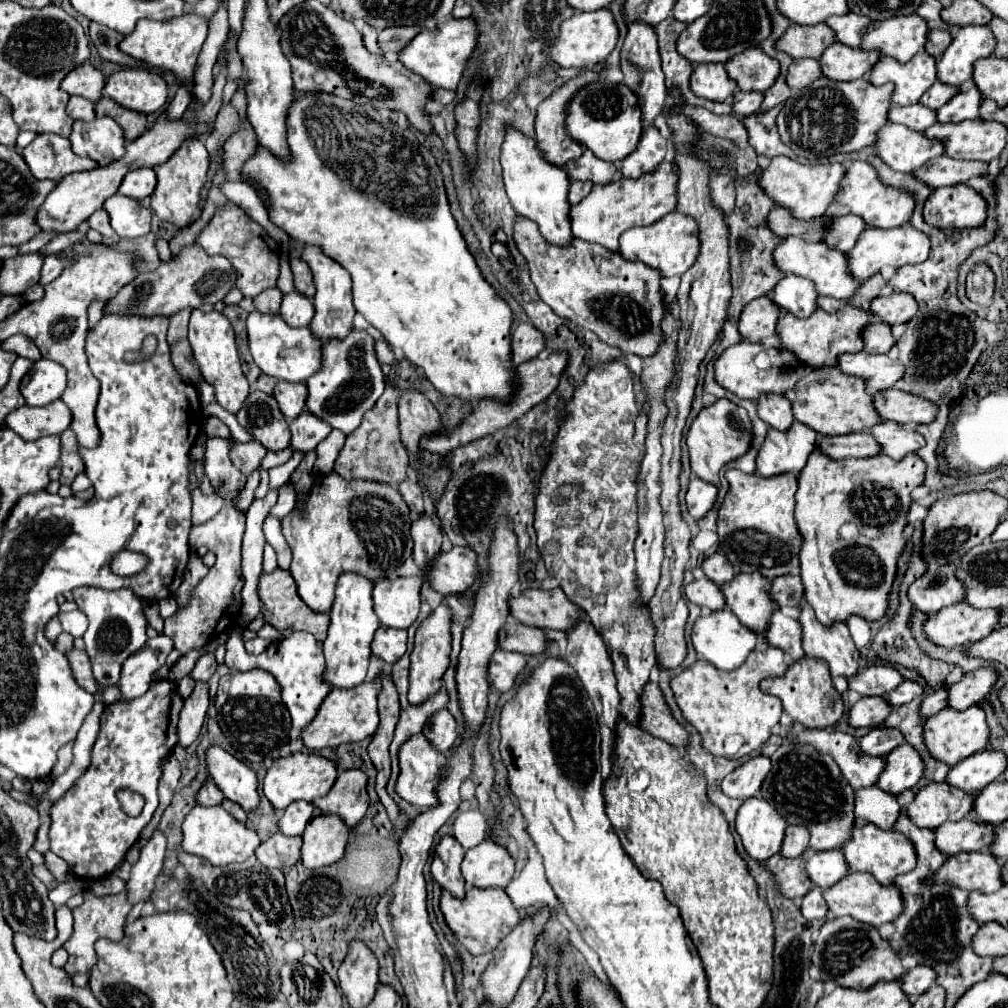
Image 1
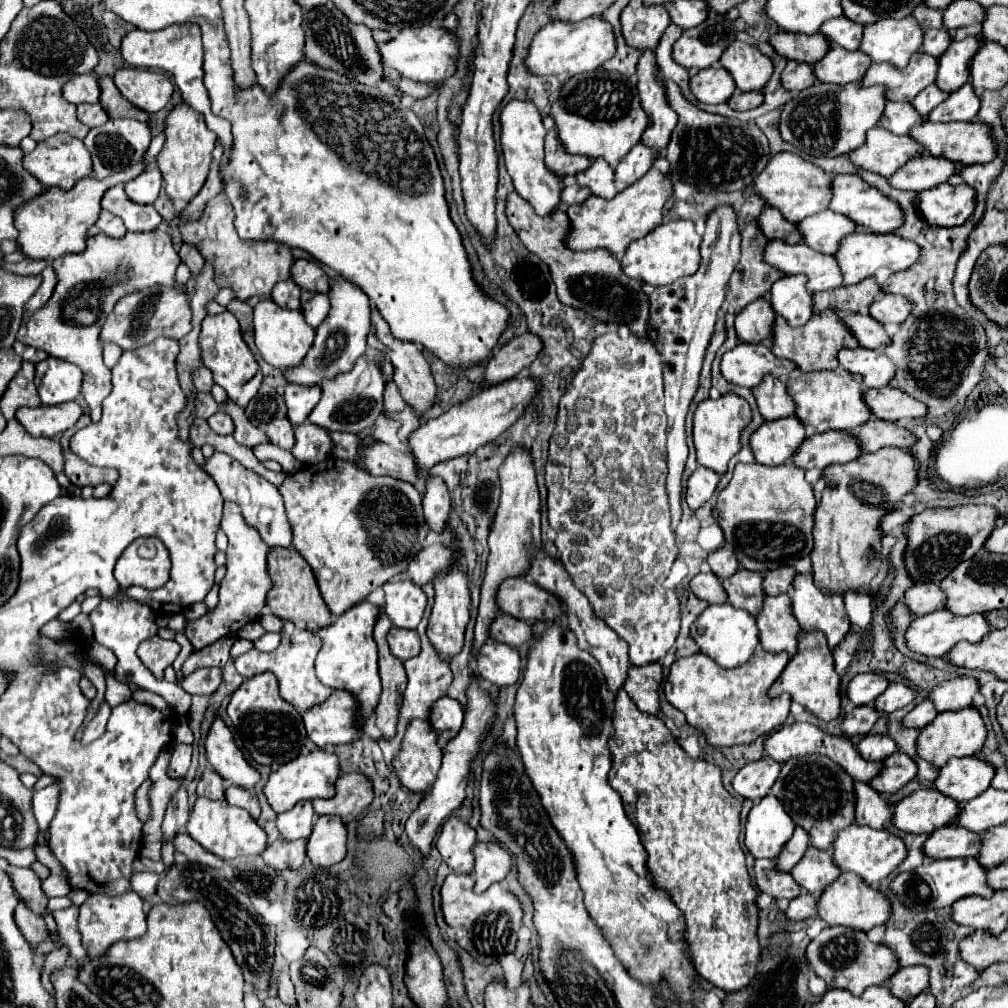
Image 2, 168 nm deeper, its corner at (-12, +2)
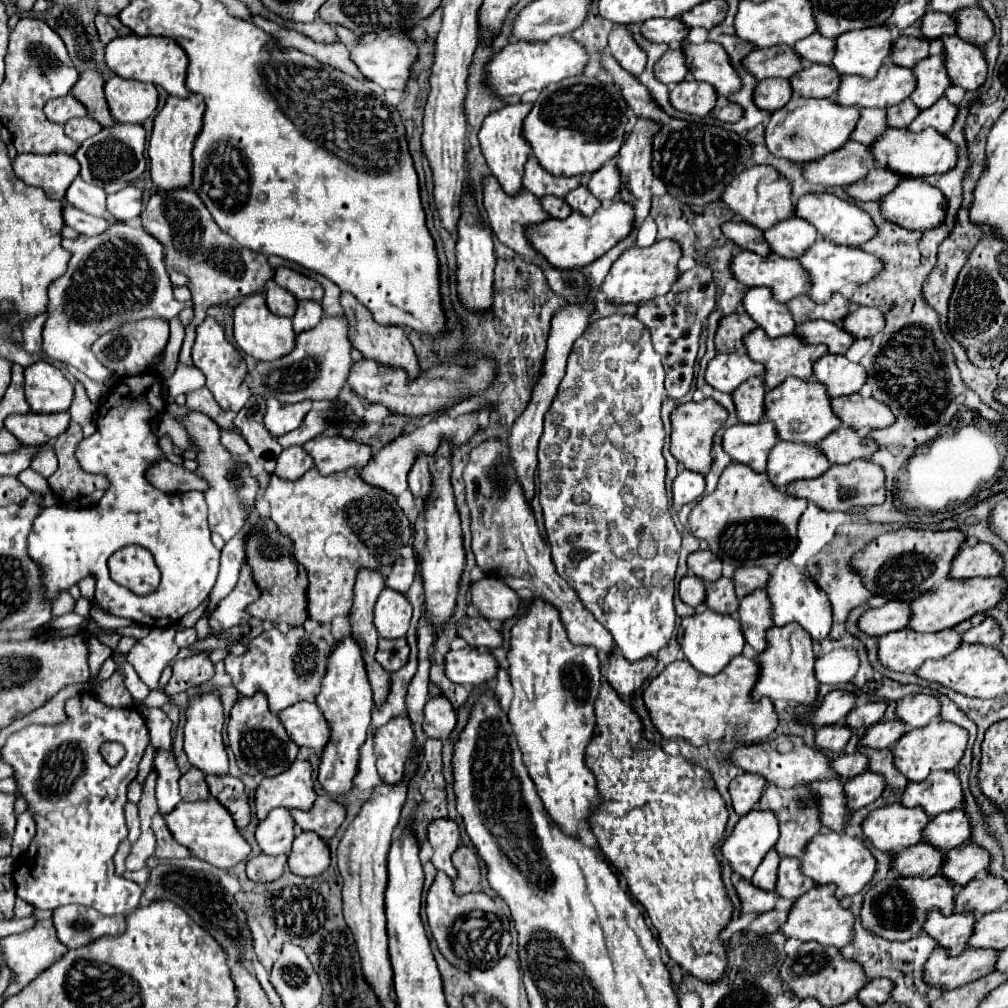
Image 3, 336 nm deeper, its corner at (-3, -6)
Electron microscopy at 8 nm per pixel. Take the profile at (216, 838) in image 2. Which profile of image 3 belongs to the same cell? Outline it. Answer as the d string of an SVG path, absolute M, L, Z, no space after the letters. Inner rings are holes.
M209 797L205 801L179 801L179 807L175 807L175 811L169 811L163 819L171 835L183 847L187 847L193 857L203 859L219 869L229 869L239 861L245 861L251 853L251 847L235 827L231 813L215 797Z

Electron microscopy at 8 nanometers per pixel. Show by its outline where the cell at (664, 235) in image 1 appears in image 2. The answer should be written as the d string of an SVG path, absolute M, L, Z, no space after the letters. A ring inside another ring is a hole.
M676 219L658 225L646 237L636 239L628 245L622 257L622 269L632 279L642 279L648 285L660 287L670 285L680 277L696 273L700 265L700 241L702 237L696 233L694 223L690 219Z

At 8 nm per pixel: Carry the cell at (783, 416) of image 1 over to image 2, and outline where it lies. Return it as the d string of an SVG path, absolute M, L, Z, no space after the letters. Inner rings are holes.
M768 375L760 383L760 387L754 389L754 397L760 409L760 415L766 421L776 421L792 415L792 397L786 389L786 383Z

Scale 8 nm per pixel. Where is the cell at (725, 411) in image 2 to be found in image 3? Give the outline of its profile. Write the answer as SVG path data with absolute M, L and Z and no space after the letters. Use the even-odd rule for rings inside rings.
M703 399L701 403L689 401L683 403L679 407L673 409L671 413L671 455L685 465L685 469L707 475L713 463L711 457L711 445L713 445L713 435L717 433L717 429L725 423L727 419L727 411L713 399Z

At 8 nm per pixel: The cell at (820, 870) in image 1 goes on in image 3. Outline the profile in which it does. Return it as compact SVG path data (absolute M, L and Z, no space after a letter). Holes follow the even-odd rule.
M781 857L779 869L777 869L777 885L775 891L777 895L785 899L799 899L805 891L809 891L815 883L811 879L805 879L801 869L799 869L799 859L793 857Z

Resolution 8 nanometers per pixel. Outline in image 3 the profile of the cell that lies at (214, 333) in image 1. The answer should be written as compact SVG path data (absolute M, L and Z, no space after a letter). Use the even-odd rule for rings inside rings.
M205 317L205 321L197 325L197 339L195 339L191 357L193 357L195 367L199 367L203 371L203 375L207 377L207 387L215 395L221 409L231 409L237 413L251 397L249 393L241 393L241 383L247 375L247 365L245 365L241 353L225 339L223 327L213 317ZM237 389L239 389L239 395L235 395Z

